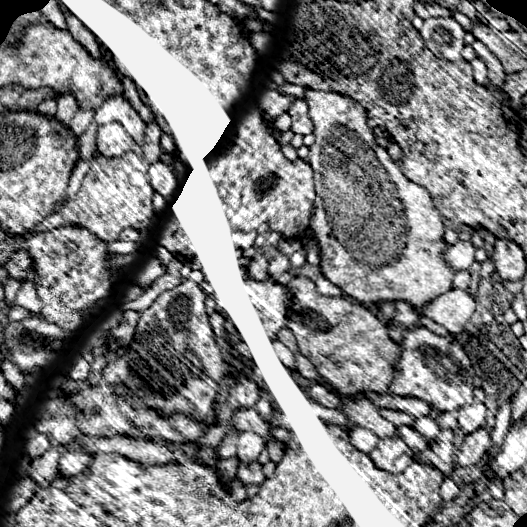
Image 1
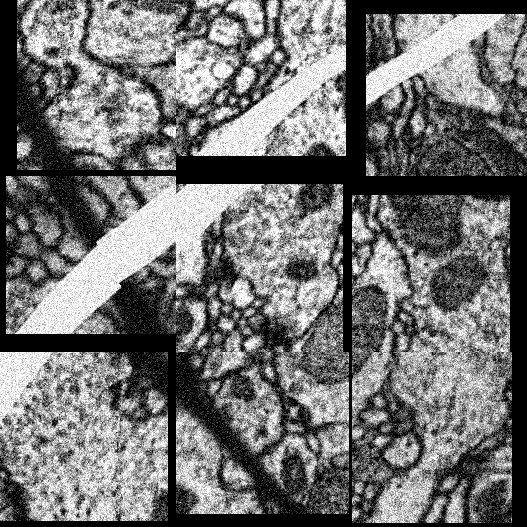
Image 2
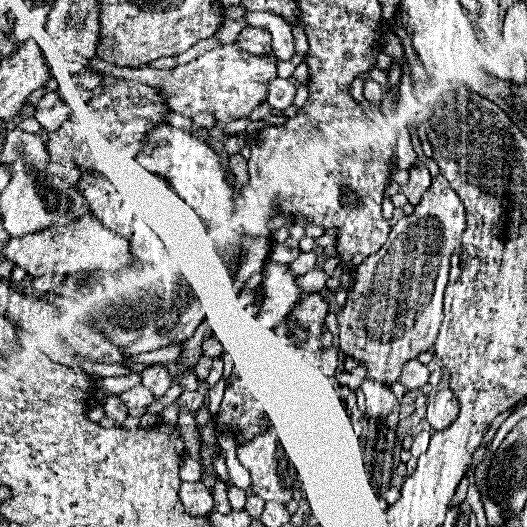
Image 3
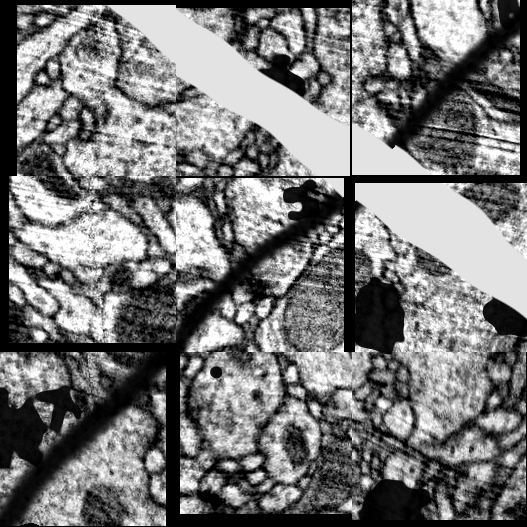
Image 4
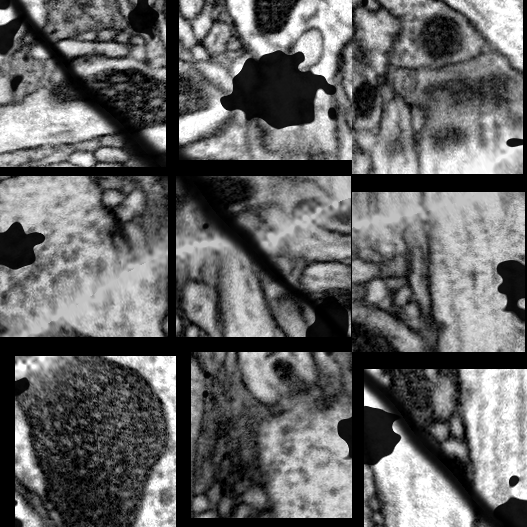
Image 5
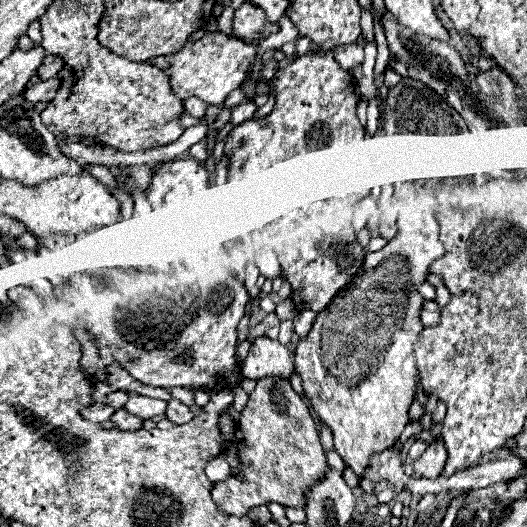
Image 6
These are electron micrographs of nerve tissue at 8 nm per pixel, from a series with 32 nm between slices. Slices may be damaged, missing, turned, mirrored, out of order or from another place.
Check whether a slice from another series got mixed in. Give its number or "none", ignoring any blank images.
5

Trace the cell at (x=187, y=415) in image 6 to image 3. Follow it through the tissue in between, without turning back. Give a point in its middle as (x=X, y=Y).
(x=156, y=376)

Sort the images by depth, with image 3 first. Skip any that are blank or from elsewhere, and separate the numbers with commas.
3, 1, 2, 4, 6

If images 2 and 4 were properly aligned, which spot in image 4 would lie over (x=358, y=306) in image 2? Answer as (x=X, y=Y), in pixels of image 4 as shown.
(x=337, y=259)

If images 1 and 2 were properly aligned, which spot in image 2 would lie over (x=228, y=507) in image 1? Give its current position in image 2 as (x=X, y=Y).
(x=117, y=406)

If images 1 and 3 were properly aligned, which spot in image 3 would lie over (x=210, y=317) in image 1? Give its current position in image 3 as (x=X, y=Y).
(x=246, y=288)

